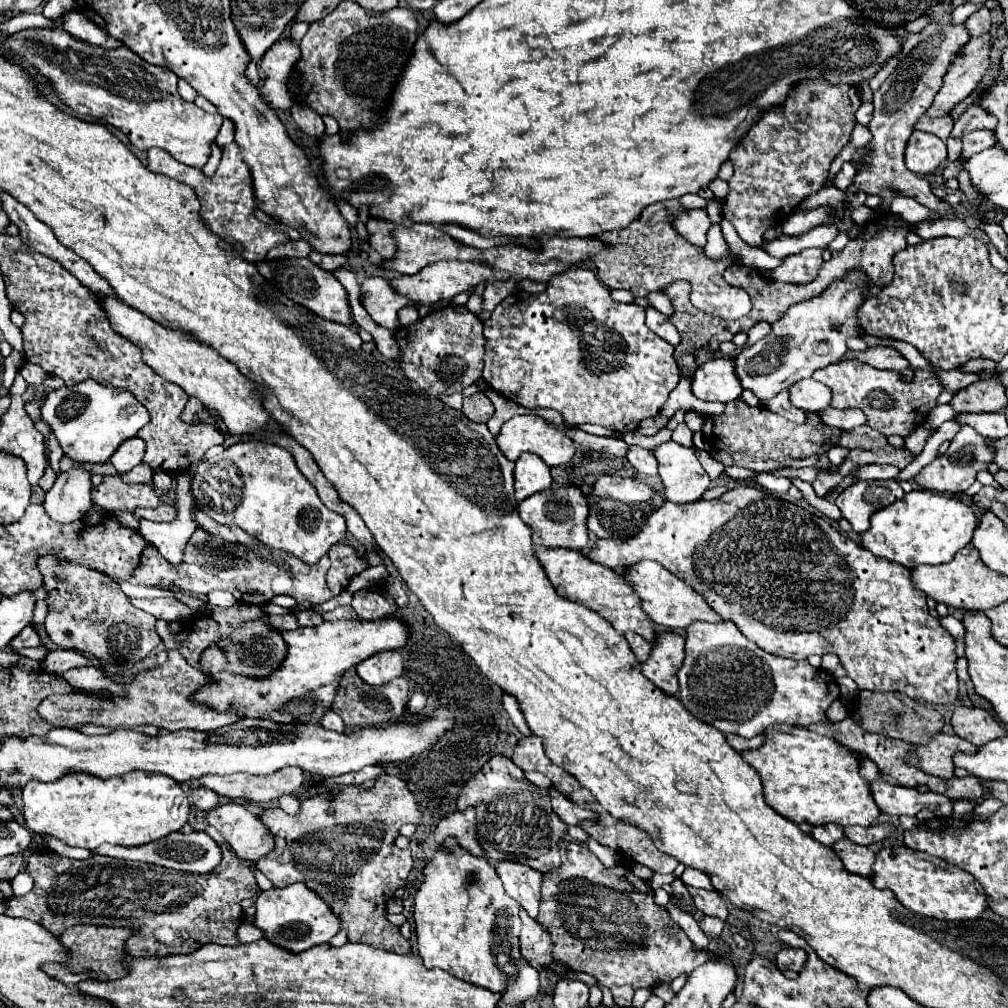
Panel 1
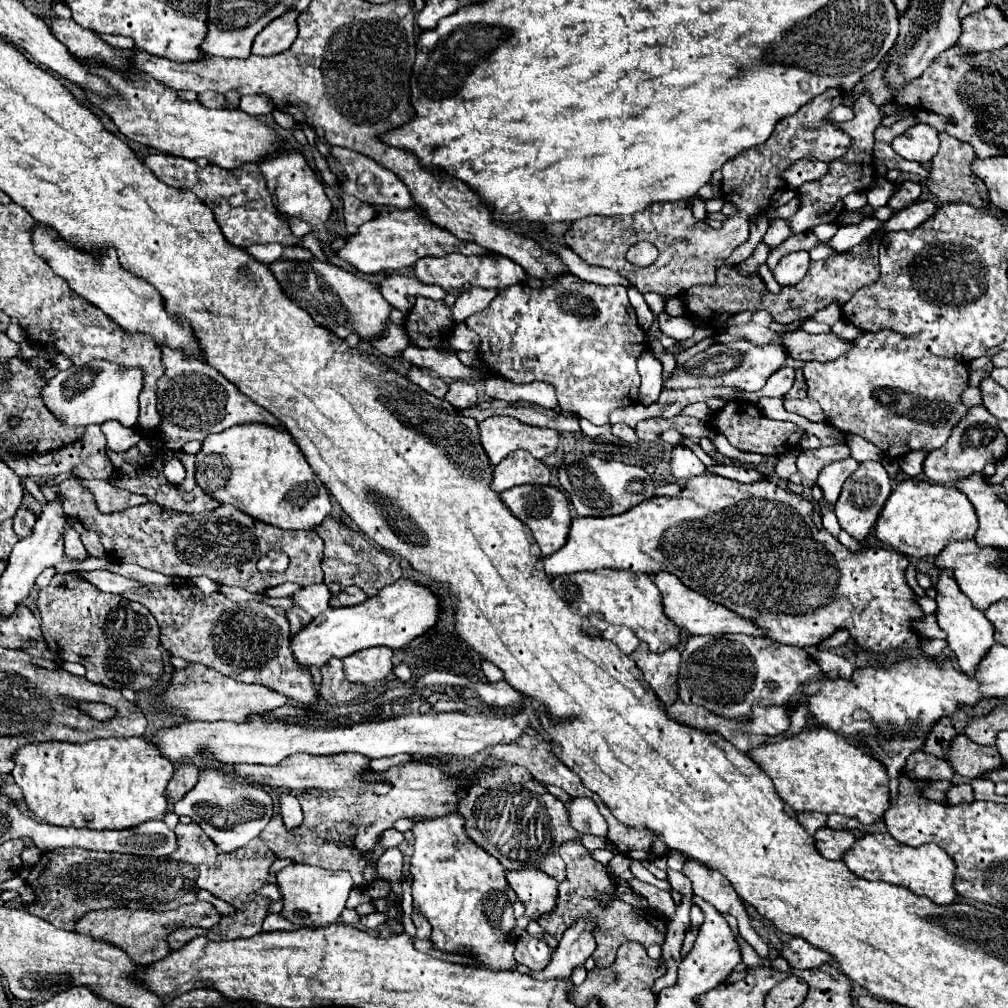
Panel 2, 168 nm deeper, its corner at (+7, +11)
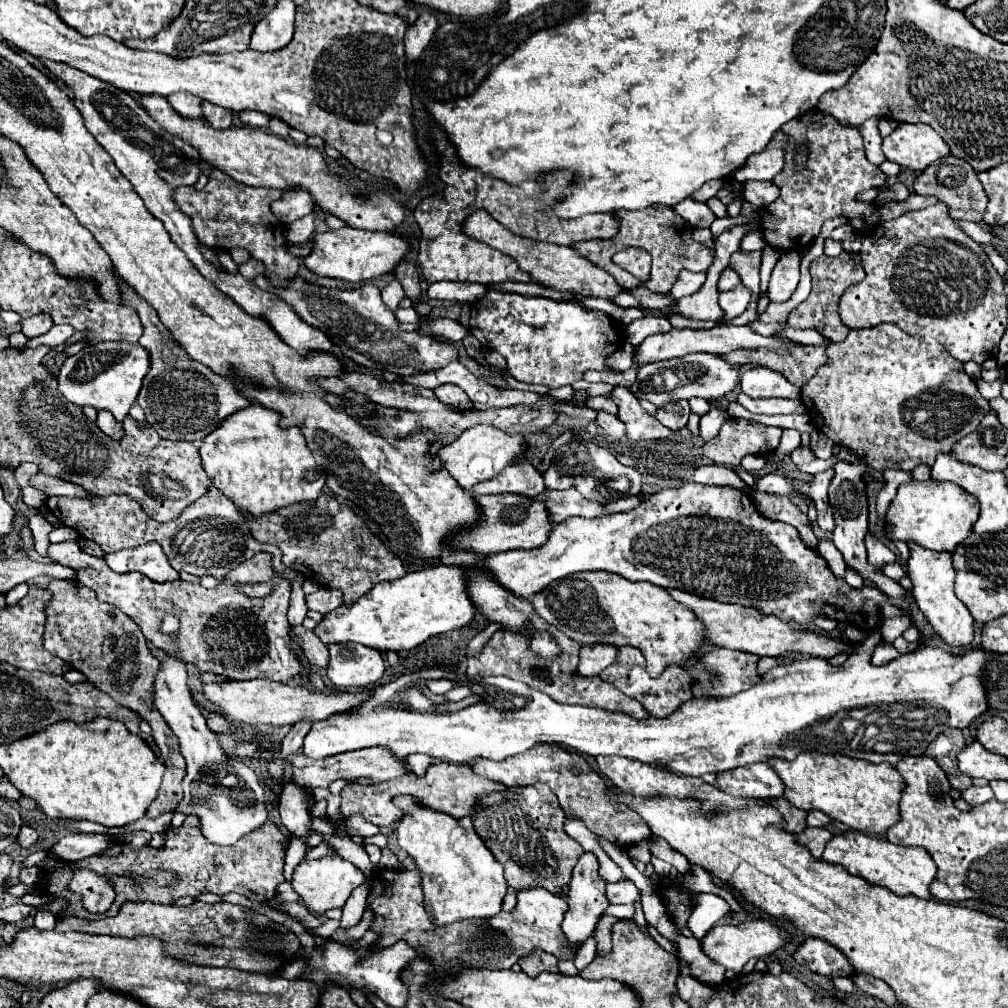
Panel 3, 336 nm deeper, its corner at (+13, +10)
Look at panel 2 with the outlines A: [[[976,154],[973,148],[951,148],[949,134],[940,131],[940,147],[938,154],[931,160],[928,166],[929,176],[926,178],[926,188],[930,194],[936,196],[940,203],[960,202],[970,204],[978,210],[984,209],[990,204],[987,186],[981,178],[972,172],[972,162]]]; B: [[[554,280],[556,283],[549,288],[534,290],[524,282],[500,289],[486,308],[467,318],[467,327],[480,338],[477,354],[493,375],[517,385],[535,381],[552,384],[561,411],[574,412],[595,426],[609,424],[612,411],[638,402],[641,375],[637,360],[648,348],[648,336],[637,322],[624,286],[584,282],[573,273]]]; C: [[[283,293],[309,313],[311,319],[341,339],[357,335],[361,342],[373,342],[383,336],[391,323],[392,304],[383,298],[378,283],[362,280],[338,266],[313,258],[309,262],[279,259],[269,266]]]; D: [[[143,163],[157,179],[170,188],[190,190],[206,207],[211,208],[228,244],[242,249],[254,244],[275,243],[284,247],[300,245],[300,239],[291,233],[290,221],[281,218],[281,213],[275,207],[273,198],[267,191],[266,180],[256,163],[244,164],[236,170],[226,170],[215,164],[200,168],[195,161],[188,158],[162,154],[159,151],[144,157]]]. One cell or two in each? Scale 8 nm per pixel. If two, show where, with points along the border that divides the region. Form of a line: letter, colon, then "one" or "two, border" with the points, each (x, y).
A: one
B: one
C: one
D: one

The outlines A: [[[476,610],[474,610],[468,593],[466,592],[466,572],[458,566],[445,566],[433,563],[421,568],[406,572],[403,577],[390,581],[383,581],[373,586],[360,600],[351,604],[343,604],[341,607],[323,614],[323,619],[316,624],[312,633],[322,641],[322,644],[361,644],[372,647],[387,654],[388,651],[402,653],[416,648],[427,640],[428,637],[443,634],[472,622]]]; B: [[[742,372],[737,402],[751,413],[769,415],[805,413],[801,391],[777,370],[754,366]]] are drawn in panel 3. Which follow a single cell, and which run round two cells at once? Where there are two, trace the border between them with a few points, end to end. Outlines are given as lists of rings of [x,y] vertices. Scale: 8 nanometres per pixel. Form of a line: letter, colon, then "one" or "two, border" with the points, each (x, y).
A: one
B: two, border (742, 391), (745, 395), (752, 398), (799, 398)

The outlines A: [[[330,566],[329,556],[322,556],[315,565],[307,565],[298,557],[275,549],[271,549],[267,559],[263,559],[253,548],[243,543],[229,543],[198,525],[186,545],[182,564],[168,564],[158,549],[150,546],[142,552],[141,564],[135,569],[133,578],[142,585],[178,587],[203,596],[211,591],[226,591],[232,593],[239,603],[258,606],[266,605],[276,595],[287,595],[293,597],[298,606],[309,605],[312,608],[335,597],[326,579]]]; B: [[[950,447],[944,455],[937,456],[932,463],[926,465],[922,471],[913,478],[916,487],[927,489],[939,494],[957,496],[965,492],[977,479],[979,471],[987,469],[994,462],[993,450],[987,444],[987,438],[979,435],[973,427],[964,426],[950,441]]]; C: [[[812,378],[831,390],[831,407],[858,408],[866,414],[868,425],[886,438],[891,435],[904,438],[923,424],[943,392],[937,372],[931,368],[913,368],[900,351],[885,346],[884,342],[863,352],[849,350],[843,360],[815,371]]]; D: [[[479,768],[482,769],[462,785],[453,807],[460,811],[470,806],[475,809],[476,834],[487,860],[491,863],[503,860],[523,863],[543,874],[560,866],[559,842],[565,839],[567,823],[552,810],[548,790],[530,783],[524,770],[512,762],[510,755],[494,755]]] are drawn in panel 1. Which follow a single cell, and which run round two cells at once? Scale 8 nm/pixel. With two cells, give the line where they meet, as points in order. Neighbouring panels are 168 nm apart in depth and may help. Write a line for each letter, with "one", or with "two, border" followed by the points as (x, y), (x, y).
A: one
B: one
C: two, border (843, 360), (854, 358), (877, 368), (894, 370), (907, 380), (911, 379), (914, 368)
D: one

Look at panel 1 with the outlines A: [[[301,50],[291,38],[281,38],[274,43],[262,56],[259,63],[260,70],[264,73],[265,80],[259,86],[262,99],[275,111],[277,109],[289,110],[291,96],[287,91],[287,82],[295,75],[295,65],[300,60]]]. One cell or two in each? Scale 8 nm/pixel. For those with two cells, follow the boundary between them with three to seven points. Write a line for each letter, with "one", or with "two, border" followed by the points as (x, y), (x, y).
A: one

